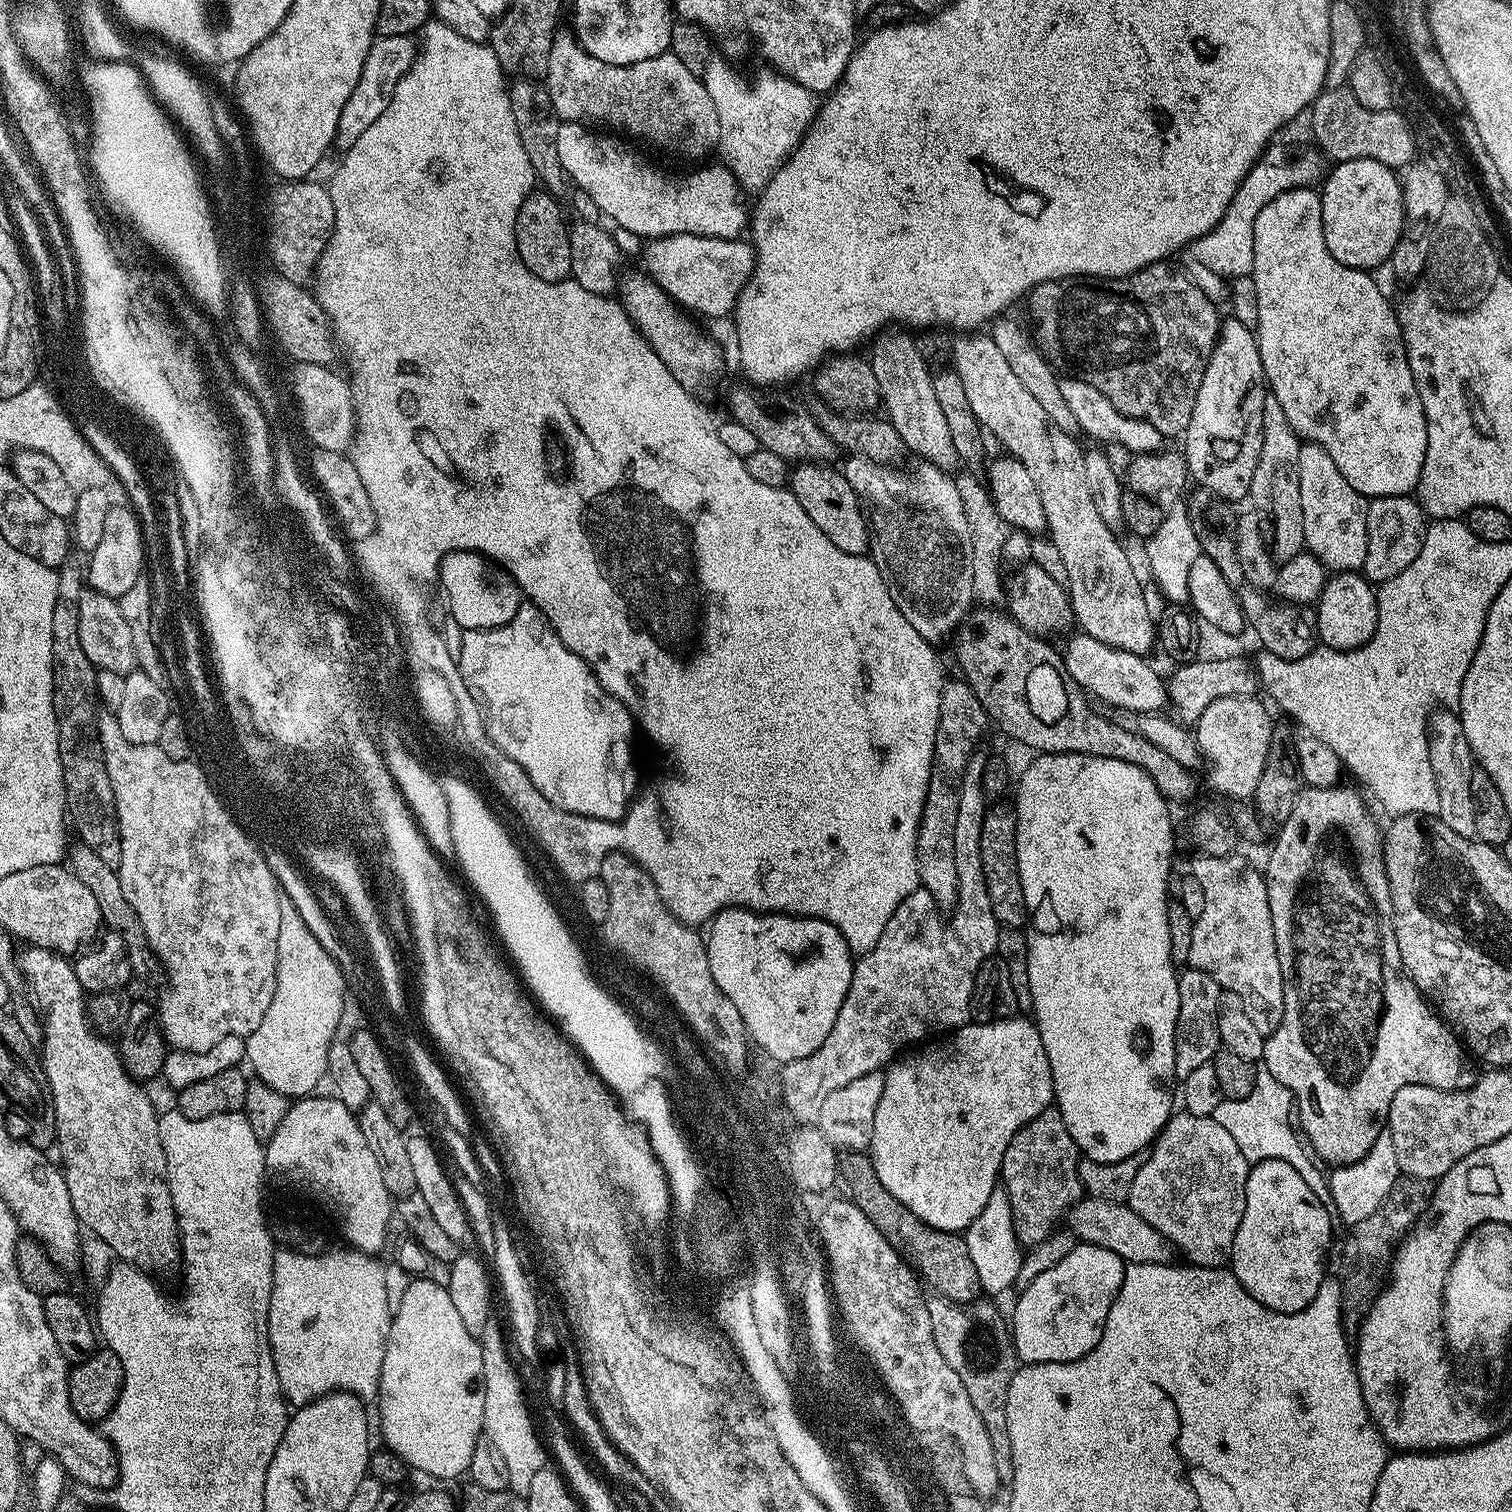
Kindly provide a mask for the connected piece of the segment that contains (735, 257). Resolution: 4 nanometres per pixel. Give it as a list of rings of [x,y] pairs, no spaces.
[[[670,234],[649,239],[645,244],[648,245],[644,248],[643,271],[681,309],[697,317],[724,316],[727,312],[729,315],[735,309],[737,294],[746,286],[756,265],[756,253],[744,238],[723,240],[698,234]]]

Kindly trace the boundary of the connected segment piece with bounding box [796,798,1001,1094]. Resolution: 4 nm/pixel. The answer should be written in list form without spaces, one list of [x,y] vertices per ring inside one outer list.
[[[958,798],[957,824],[954,825],[954,864],[958,886],[956,906],[951,913],[952,921],[949,924],[940,921],[941,909],[937,908],[932,896],[923,886],[911,892],[900,903],[898,910],[894,910],[890,922],[886,922],[886,930],[882,930],[874,950],[855,961],[850,990],[842,1002],[842,1010],[838,1010],[838,1018],[834,1018],[834,1027],[830,1034],[826,1034],[826,1042],[822,1042],[818,1050],[814,1050],[814,1058],[807,1056],[796,1060],[796,1066],[800,1068],[822,1068],[824,1090],[828,1090],[829,1094],[833,1093],[834,1086],[841,1088],[866,1074],[881,1071],[904,1050],[899,1048],[927,1041],[928,1031],[951,1034],[969,1023],[976,975],[984,959],[995,953],[1001,929],[994,918],[990,894],[986,894],[986,878],[982,874],[981,834],[987,805],[987,800]]]

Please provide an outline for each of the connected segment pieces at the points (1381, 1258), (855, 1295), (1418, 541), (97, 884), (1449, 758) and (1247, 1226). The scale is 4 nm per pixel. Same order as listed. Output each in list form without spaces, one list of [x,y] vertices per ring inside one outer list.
[[[1401,1175],[1390,1190],[1387,1198],[1378,1206],[1378,1210],[1370,1215],[1370,1217],[1363,1219],[1362,1222],[1351,1225],[1347,1229],[1349,1232],[1348,1237],[1344,1240],[1344,1276],[1342,1275],[1342,1280],[1349,1289],[1352,1287],[1356,1292],[1370,1291],[1369,1293],[1371,1293],[1373,1290],[1381,1287],[1382,1277],[1385,1275],[1386,1269],[1391,1265],[1392,1258],[1396,1255],[1397,1248],[1400,1247],[1400,1241],[1407,1236],[1412,1225],[1423,1216],[1425,1210],[1428,1208],[1429,1199],[1429,1181],[1419,1180],[1413,1176]]]
[[[832,1198],[832,1207],[824,1212],[821,1220],[836,1274],[834,1288],[844,1301],[852,1332],[879,1364],[880,1372],[891,1384],[912,1424],[920,1428],[941,1427],[944,1434],[952,1432],[967,1455],[968,1476],[978,1478],[974,1484],[993,1486],[1000,1471],[994,1463],[990,1434],[986,1434],[986,1426],[982,1426],[982,1418],[978,1418],[978,1410],[974,1410],[962,1378],[946,1366],[946,1358],[942,1358],[942,1350],[938,1350],[938,1342],[934,1342],[928,1301],[925,1293],[920,1293],[921,1285],[911,1267],[851,1200]]]
[[[1411,495],[1378,496],[1368,500],[1368,545],[1366,546],[1366,562],[1362,569],[1365,580],[1373,585],[1385,584],[1390,578],[1402,574],[1414,558],[1418,558],[1418,550],[1422,550],[1426,513]]]
[[[81,842],[74,844],[73,848],[72,845],[70,848],[72,873],[94,894],[95,901],[101,910],[103,923],[112,931],[109,933],[115,934],[124,944],[124,954],[128,957],[133,977],[150,975],[155,968],[158,968],[158,961],[146,938],[146,930],[142,930],[142,922],[138,922],[138,914],[134,914],[134,906],[130,906],[130,902],[126,902],[126,894],[122,894],[122,882],[119,875],[112,871],[110,866],[106,866],[90,846]]]
[[[1436,710],[1428,718],[1428,753],[1430,770],[1434,770],[1434,782],[1438,790],[1439,816],[1454,834],[1475,837],[1474,830],[1474,794],[1470,794],[1470,774],[1474,767],[1474,757],[1470,742],[1466,742],[1459,715],[1452,710]]]
[[[1258,1160],[1246,1178],[1246,1206],[1230,1257],[1230,1271],[1262,1306],[1275,1312],[1300,1312],[1326,1279],[1324,1259],[1332,1244],[1333,1213],[1310,1190],[1308,1176],[1297,1165]]]

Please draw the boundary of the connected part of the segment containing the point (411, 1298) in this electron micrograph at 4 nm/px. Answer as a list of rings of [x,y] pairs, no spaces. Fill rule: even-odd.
[[[413,1279],[409,1288],[406,1290],[406,1294],[402,1297],[402,1304],[399,1306],[396,1313],[392,1317],[392,1329],[388,1335],[388,1345],[386,1346],[386,1354],[382,1358],[382,1374],[380,1375],[380,1394],[378,1397],[378,1405],[380,1404],[380,1432],[384,1435],[384,1440],[386,1443],[387,1451],[393,1452],[398,1458],[402,1458],[405,1462],[405,1465],[409,1469],[417,1468],[420,1472],[425,1472],[428,1476],[437,1476],[440,1480],[452,1480],[455,1476],[464,1476],[468,1471],[470,1466],[470,1458],[474,1454],[474,1446],[477,1442],[482,1439],[482,1433],[484,1430],[484,1407],[486,1406],[486,1390],[484,1389],[484,1375],[482,1374],[482,1350],[480,1349],[480,1341],[470,1330],[466,1330],[466,1325],[462,1323],[462,1318],[458,1315],[458,1310],[454,1306],[454,1302],[450,1302],[450,1294],[448,1293],[447,1288],[438,1286],[434,1282],[429,1280],[418,1280]]]

